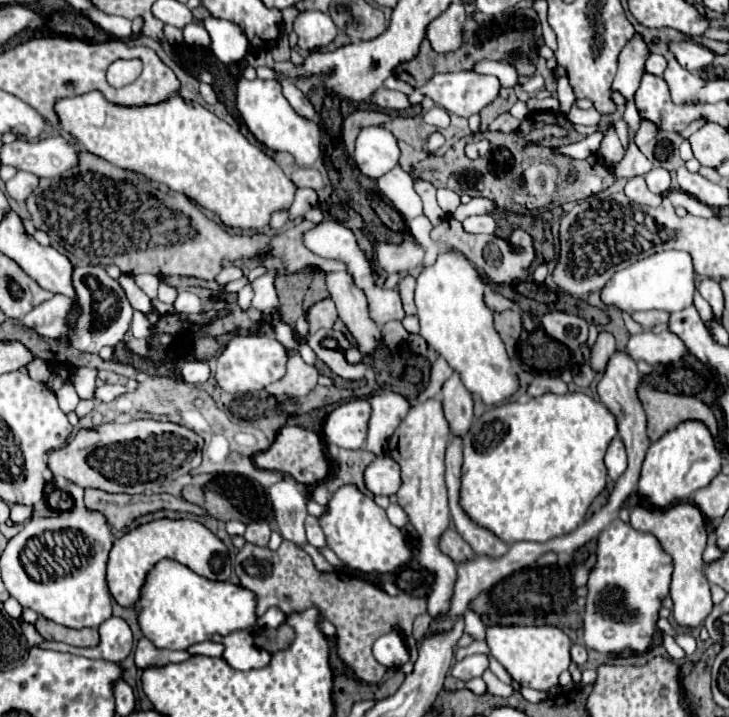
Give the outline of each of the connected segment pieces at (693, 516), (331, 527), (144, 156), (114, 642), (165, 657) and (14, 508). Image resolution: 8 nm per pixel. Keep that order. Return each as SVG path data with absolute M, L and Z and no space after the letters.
M677 503L665 509L657 509L651 505L637 505L631 509L631 525L639 531L653 533L661 541L665 551L673 557L675 571L669 595L675 603L673 607L675 621L679 623L679 627L699 627L713 609L709 583L703 575L703 559L701 559L707 545L707 529L701 511L697 511L693 503Z
M343 485L331 495L325 513L319 517L319 525L325 533L327 547L355 571L394 574L411 559L403 533L391 525L385 511L355 485Z
M99 91L87 95L61 99L55 105L61 125L77 139L77 145L117 167L135 171L151 181L165 183L169 189L179 191L193 199L193 203L213 211L227 227L235 229L263 229L269 225L275 211L287 211L293 203L295 185L283 169L267 157L259 147L251 145L241 131L235 131L223 119L207 111L199 103L187 103L179 95L169 101L147 107L119 107L109 103Z
M109 617L99 627L99 643L79 649L79 655L89 659L105 659L119 663L133 651L133 635L129 625L119 617Z
M141 637L135 645L135 651L133 651L133 657L135 657L135 665L139 669L145 669L149 667L153 661L159 661L159 663L181 663L185 659L189 659L191 655L187 651L171 651L171 649L157 649L149 639Z
M11 505L11 521L13 523L23 523L31 517L33 507L25 507L25 505Z

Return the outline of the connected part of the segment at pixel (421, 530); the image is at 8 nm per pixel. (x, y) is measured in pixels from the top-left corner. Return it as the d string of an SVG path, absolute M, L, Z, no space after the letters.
M427 399L425 403L417 403L409 409L407 417L401 421L397 431L389 439L389 455L401 467L403 485L397 491L399 505L409 515L413 529L419 535L419 551L417 561L433 575L431 593L427 597L427 613L431 619L443 617L449 613L449 603L453 597L453 585L457 579L457 565L439 549L439 539L443 531L449 527L451 515L447 505L447 487L445 487L445 445L449 441L449 423L443 415L443 407L439 399Z

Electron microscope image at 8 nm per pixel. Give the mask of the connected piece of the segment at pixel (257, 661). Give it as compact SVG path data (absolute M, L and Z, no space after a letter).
M235 631L225 637L215 635L215 643L225 645L223 659L239 671L251 671L251 669L263 669L271 661L271 653L265 649L255 647L253 643L253 633L251 631Z

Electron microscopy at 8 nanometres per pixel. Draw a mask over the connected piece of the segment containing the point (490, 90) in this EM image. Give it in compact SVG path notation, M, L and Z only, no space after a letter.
M461 71L461 73L437 73L427 85L415 89L415 91L409 95L409 103L411 103L411 105L417 105L417 103L421 103L423 97L431 97L431 99L433 99L439 107L443 107L445 111L469 119L471 115L479 113L485 105L493 103L493 101L499 97L499 89L501 89L501 83L499 83L499 79L493 77L493 75L477 75L477 73L471 73L471 71Z

